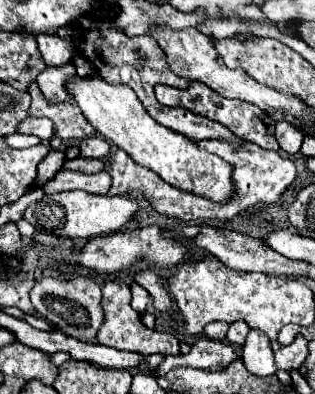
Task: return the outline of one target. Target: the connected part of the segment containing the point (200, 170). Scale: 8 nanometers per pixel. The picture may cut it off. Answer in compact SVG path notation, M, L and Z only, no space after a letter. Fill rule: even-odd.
M75 76L67 82L67 92L79 104L83 116L97 128L97 132L125 150L131 158L135 158L139 166L147 166L149 170L157 172L171 186L195 192L217 202L229 200L229 196L233 196L231 166L215 154L199 150L193 140L149 118L147 110L141 106L135 92L129 90L127 84L109 84L99 76Z

